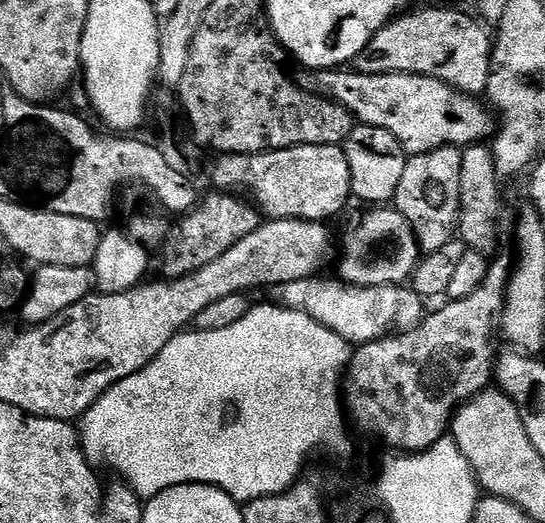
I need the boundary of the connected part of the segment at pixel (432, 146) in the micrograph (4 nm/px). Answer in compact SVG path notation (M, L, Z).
M348 71L317 72L311 88L317 94L337 101L359 124L390 131L408 157L417 157L447 145L479 145L493 132L493 114L487 108L484 110L475 96L451 89L444 81L413 73L366 75L344 72Z

